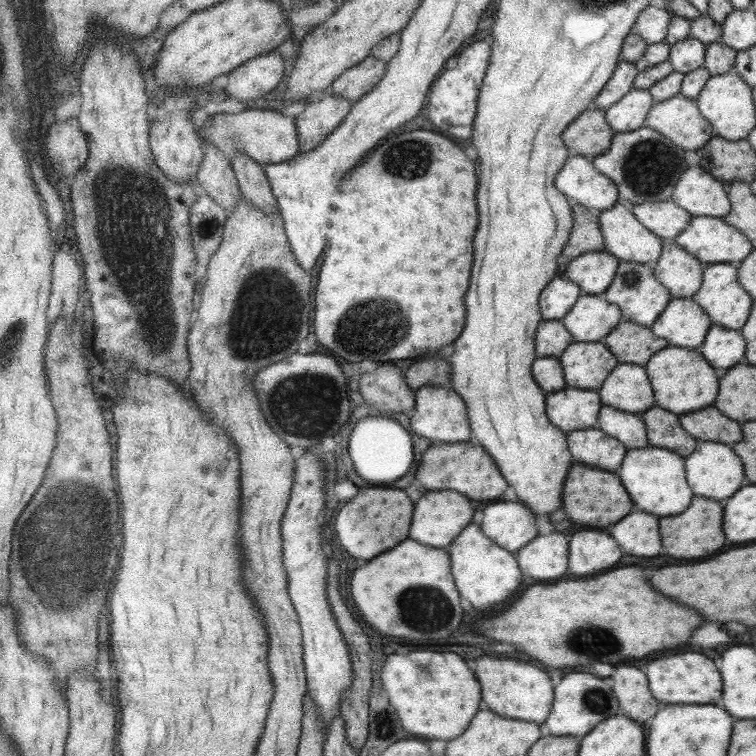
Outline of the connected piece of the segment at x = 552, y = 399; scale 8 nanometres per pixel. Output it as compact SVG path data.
M565 387L545 396L549 422L564 433L594 427L602 402L596 390Z

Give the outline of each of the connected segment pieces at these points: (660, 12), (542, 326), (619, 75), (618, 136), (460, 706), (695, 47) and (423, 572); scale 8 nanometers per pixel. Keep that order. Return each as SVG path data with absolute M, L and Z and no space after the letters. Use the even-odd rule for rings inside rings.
M658 2L647 5L635 19L630 32L641 37L646 44L655 44L664 40L671 12Z
M542 319L537 325L534 350L537 357L559 357L566 346L573 343L573 337L559 320Z
M620 60L615 66L615 71L603 89L596 94L592 107L603 112L618 102L625 93L633 89L635 76L638 71L634 63Z
M645 125L629 132L613 133L609 148L591 159L591 164L615 183L619 201L631 204L669 200L675 183L687 168L685 150Z
M415 650L405 656L389 654L381 672L381 684L399 714L401 726L427 740L451 740L459 736L479 710L479 682L463 658L453 652Z
M691 37L670 45L668 61L671 63L672 70L685 75L687 72L692 72L701 67L705 47L706 44Z
M403 540L387 552L381 552L351 576L351 596L363 618L379 632L407 640L447 638L461 622L460 594L451 574L446 549L425 546L415 540Z

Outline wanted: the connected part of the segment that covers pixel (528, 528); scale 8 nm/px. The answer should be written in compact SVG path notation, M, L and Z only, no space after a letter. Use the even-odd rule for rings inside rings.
M500 499L481 507L481 532L501 549L515 554L538 535L535 514L519 501Z

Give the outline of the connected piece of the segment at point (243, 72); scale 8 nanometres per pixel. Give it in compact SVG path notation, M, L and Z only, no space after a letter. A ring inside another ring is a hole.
M277 50L250 58L227 74L223 90L230 98L248 104L275 89L284 78L286 65Z

